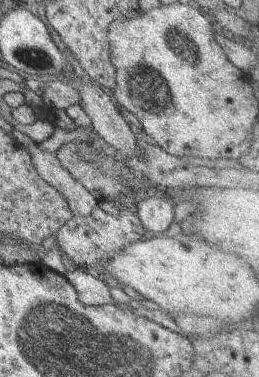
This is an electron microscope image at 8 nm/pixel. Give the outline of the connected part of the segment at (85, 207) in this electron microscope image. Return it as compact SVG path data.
M33 143L27 150L37 175L63 195L72 214L81 217L89 216L99 200L60 165L56 154L41 150L37 143Z

